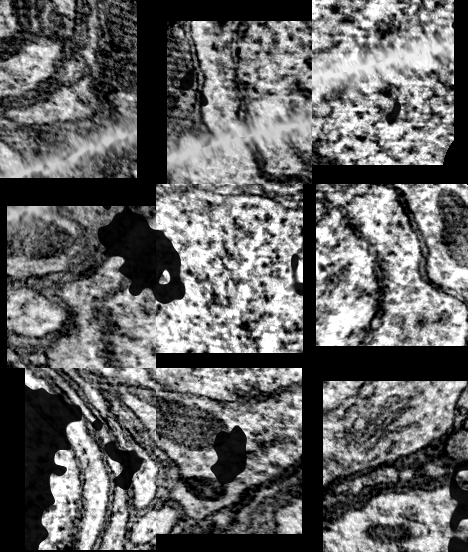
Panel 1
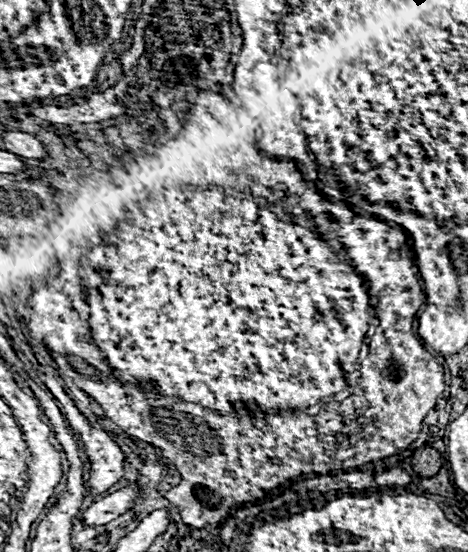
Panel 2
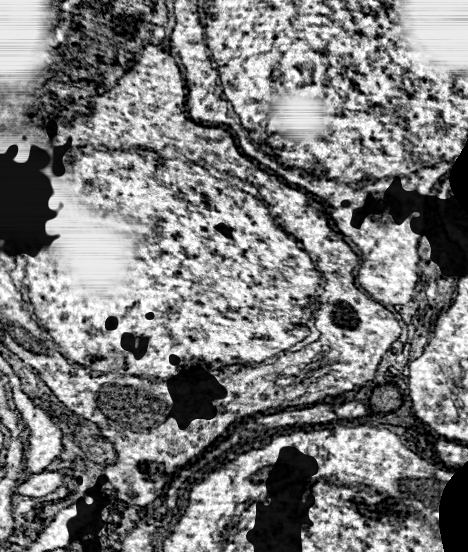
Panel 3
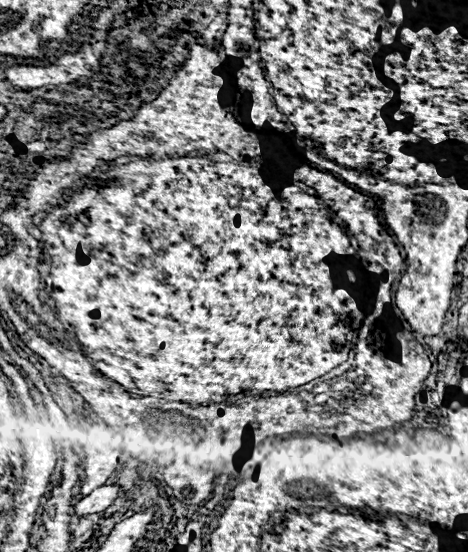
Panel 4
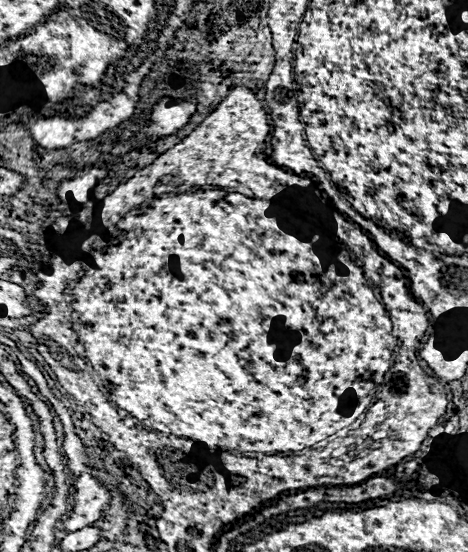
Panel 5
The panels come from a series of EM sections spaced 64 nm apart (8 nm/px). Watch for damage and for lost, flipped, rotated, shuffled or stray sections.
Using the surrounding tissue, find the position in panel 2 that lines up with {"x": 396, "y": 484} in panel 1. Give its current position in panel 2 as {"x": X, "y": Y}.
{"x": 363, "y": 491}

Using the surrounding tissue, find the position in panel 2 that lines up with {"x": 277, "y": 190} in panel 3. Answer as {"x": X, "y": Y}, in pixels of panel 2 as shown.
{"x": 350, "y": 219}

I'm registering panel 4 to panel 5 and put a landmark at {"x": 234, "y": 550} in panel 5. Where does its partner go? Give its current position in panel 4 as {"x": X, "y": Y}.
{"x": 228, "y": 482}

